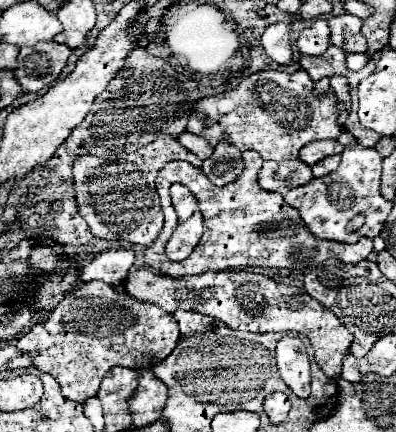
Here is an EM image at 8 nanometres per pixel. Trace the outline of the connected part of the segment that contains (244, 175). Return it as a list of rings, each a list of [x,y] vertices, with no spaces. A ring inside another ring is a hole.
[[[244,151],[242,153],[244,169],[238,175],[236,181],[216,187],[212,185],[202,169],[184,163],[184,161],[172,161],[164,169],[160,169],[156,177],[156,191],[160,195],[162,211],[164,211],[164,227],[160,237],[154,241],[152,247],[146,249],[144,259],[150,267],[162,271],[170,277],[182,277],[182,275],[198,275],[206,271],[222,271],[222,269],[236,269],[236,267],[286,267],[286,269],[314,269],[316,265],[324,263],[326,259],[340,259],[344,263],[358,263],[364,261],[372,253],[372,239],[360,237],[356,243],[336,243],[336,241],[320,241],[318,237],[312,237],[308,229],[304,229],[304,223],[300,221],[300,215],[296,209],[292,209],[280,193],[264,191],[258,185],[258,171],[262,169],[264,159],[256,151]],[[172,183],[186,185],[192,195],[196,195],[200,211],[204,215],[204,235],[200,243],[194,247],[192,255],[184,261],[172,261],[168,259],[164,245],[172,237],[178,219],[172,209],[168,189]]]

